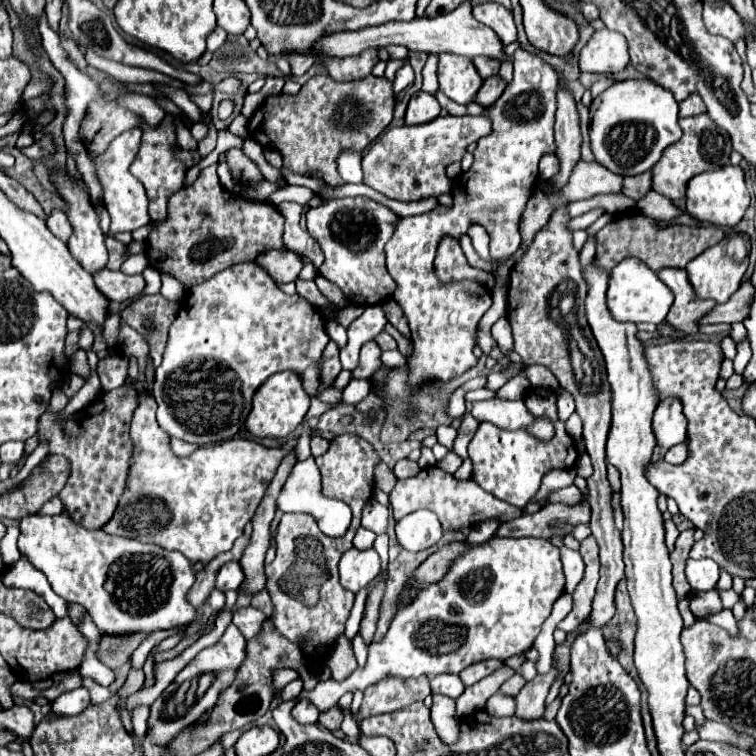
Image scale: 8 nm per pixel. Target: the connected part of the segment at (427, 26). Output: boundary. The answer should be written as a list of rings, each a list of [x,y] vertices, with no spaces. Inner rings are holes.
[[[463,2],[459,8],[455,8],[453,12],[435,16],[435,18],[415,18],[411,22],[387,22],[387,24],[379,24],[379,26],[369,26],[363,30],[355,30],[355,32],[337,32],[337,34],[327,34],[321,36],[315,44],[313,44],[313,52],[315,56],[319,54],[329,54],[329,56],[355,56],[365,48],[377,46],[389,46],[389,44],[403,44],[407,46],[411,52],[427,52],[427,54],[441,54],[441,52],[449,52],[449,54],[457,54],[457,56],[465,56],[465,58],[477,58],[477,56],[487,56],[499,62],[507,60],[507,54],[503,52],[501,40],[499,36],[483,26],[481,22],[477,22],[471,16],[471,2]]]

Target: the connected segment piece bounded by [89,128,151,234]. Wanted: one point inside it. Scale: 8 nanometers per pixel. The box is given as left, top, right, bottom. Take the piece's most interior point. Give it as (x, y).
(124, 196)

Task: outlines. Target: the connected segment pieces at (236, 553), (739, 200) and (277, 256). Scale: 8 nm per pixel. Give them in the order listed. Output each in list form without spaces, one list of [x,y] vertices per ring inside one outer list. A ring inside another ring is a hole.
[[[241,536],[241,538],[233,544],[233,550],[219,554],[219,556],[213,558],[209,564],[205,564],[205,568],[203,568],[201,572],[197,572],[197,580],[195,580],[195,584],[193,584],[193,588],[189,590],[189,596],[187,596],[189,602],[191,602],[195,608],[201,606],[203,600],[205,600],[205,598],[211,594],[211,590],[215,588],[215,576],[217,576],[219,568],[221,568],[225,562],[239,560],[241,554],[243,554],[243,550],[245,550],[245,546],[247,546],[247,542],[249,542],[249,538],[247,538],[247,536]]]
[[[727,164],[725,168],[713,172],[701,172],[687,184],[687,212],[699,222],[709,222],[713,226],[735,226],[749,208],[749,202],[751,194],[747,190],[745,172],[741,166]]]
[[[269,250],[269,252],[261,252],[261,256],[257,256],[255,260],[257,266],[267,268],[267,274],[277,282],[295,282],[297,274],[301,272],[303,264],[297,258],[295,252],[291,250]]]

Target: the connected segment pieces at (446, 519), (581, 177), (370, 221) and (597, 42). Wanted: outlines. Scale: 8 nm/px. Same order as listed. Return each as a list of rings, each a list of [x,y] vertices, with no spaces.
[[[439,466],[423,468],[413,478],[397,480],[395,488],[389,494],[389,500],[391,500],[395,520],[401,520],[403,516],[425,508],[425,510],[431,510],[437,514],[445,532],[461,532],[463,528],[471,528],[473,524],[481,524],[491,518],[495,518],[499,522],[509,522],[513,518],[521,516],[519,508],[505,504],[503,500],[497,500],[495,496],[489,496],[473,480],[457,480],[453,474],[443,472]]]
[[[579,160],[577,168],[573,168],[573,178],[569,178],[569,184],[557,194],[561,200],[585,200],[595,194],[609,194],[609,192],[621,192],[623,178],[605,170],[597,162],[585,162]]]
[[[365,196],[327,200],[307,212],[307,230],[319,242],[325,262],[319,274],[337,284],[347,302],[367,306],[381,304],[395,292],[395,282],[385,268],[385,242],[391,238],[393,228],[401,220],[393,210],[373,202]]]
[[[607,28],[595,32],[579,52],[581,72],[613,74],[623,70],[627,64],[629,52],[625,36]]]

